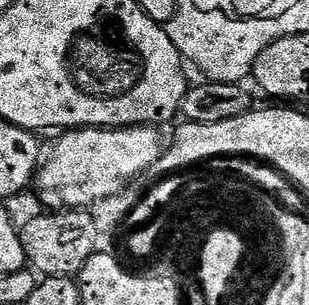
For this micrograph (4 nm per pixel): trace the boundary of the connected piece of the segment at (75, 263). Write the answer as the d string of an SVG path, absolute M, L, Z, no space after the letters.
M85 209L42 213L46 214L30 218L20 226L29 265L42 276L71 277L81 274L84 264L99 249L96 220Z

